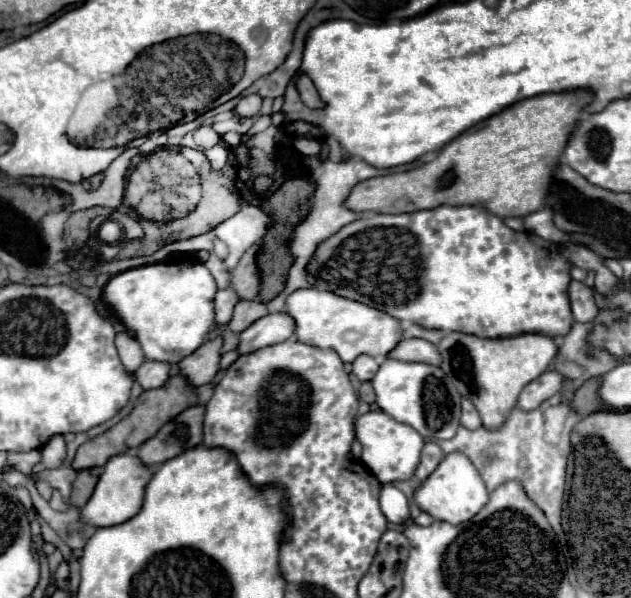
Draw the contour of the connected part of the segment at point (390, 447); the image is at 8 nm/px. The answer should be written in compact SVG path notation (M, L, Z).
M381 410L367 412L367 414L359 416L355 422L355 430L357 430L357 440L363 446L361 460L377 476L377 480L381 484L391 484L397 480L409 480L415 474L415 470L419 466L421 450L425 446L425 440L417 430L413 430L407 424L391 420Z

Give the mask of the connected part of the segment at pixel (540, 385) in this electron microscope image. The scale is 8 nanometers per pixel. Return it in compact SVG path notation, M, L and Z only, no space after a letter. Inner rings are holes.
M547 370L543 372L537 380L533 380L531 384L527 384L523 388L523 392L517 398L517 408L523 412L531 412L535 408L541 406L541 402L549 400L553 394L559 392L563 382L563 376L555 370Z

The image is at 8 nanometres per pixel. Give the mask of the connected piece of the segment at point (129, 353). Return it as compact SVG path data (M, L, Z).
M127 332L117 334L115 346L117 346L119 358L121 358L121 362L123 362L123 366L125 366L125 370L127 370L129 374L133 374L133 372L145 362L143 350L141 350L139 342L137 342L135 338L131 338Z

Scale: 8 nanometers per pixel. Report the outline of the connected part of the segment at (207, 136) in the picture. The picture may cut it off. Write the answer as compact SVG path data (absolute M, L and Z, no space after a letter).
M201 126L193 132L193 138L195 138L195 144L199 146L215 146L215 144L225 144L221 134L217 134L211 126Z

